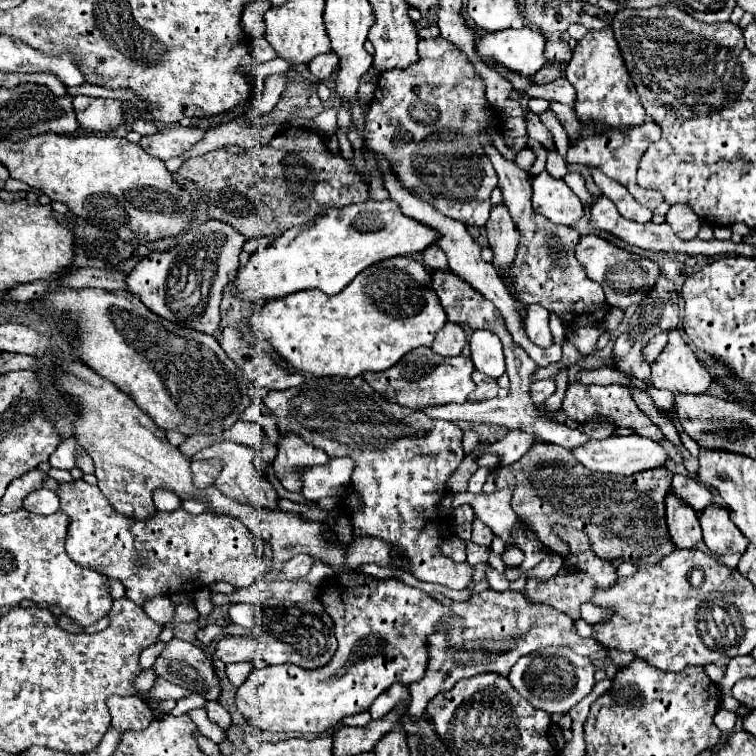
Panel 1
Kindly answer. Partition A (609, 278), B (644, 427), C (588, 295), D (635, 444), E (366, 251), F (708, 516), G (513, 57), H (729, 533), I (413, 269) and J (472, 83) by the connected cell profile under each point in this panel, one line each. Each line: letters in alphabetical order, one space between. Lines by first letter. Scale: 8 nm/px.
A
B
C
D
E
F H
G
I
J

